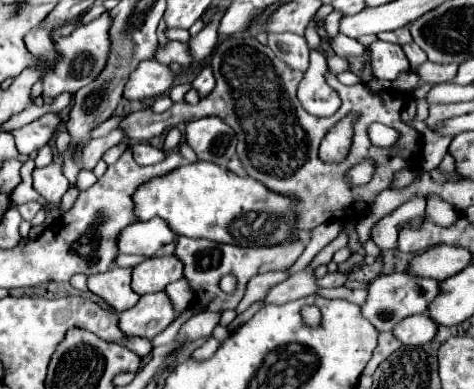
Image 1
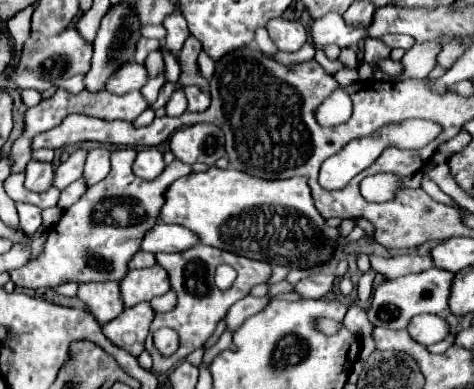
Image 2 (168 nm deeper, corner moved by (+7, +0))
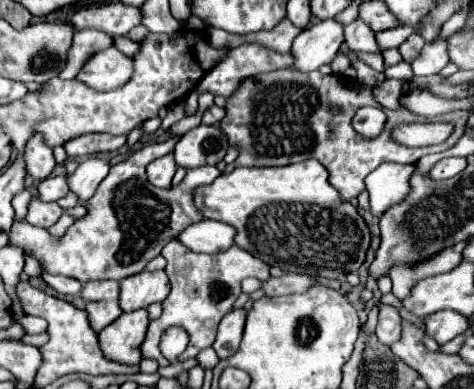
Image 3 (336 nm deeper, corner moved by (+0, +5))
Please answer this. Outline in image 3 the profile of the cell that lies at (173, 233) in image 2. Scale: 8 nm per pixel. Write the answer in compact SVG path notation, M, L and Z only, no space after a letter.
M203 220L197 224L187 226L177 240L183 242L193 252L205 252L205 254L219 254L223 250L229 250L235 238L235 228L217 222L217 220Z

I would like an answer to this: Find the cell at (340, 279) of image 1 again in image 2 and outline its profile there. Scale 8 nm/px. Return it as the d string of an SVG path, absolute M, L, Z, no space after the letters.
M316 273L316 275L296 283L294 291L300 293L304 299L320 299L322 295L326 295L332 289L332 281L334 281L334 275Z

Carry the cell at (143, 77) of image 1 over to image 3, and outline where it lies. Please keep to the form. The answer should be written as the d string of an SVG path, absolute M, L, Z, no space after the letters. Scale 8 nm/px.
M115 46L95 54L85 66L79 70L75 80L91 86L93 90L107 92L123 86L133 74L133 60L123 56Z

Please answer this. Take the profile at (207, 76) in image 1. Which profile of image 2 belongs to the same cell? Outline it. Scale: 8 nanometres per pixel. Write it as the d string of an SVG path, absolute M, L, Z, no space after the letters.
M198 85L186 87L186 97L188 97L188 111L204 111L210 105L210 95L202 91Z

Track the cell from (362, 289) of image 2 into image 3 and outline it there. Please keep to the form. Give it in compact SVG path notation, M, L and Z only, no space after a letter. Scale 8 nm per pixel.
M379 302L379 308L381 308L381 312L379 312L379 322L377 322L375 334L377 334L379 342L391 346L393 342L397 342L401 338L401 322L403 320L401 320L399 312L391 306L385 306Z

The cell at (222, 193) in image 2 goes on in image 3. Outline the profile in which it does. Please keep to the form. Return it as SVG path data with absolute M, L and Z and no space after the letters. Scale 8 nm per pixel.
M315 158L279 168L235 168L231 174L221 174L211 186L199 188L195 192L195 204L205 218L235 226L237 246L269 266L279 266L283 272L345 280L349 272L357 272L365 262L365 254L371 244L371 232L363 216L357 212L357 206L339 198L339 192L329 184L327 170Z

